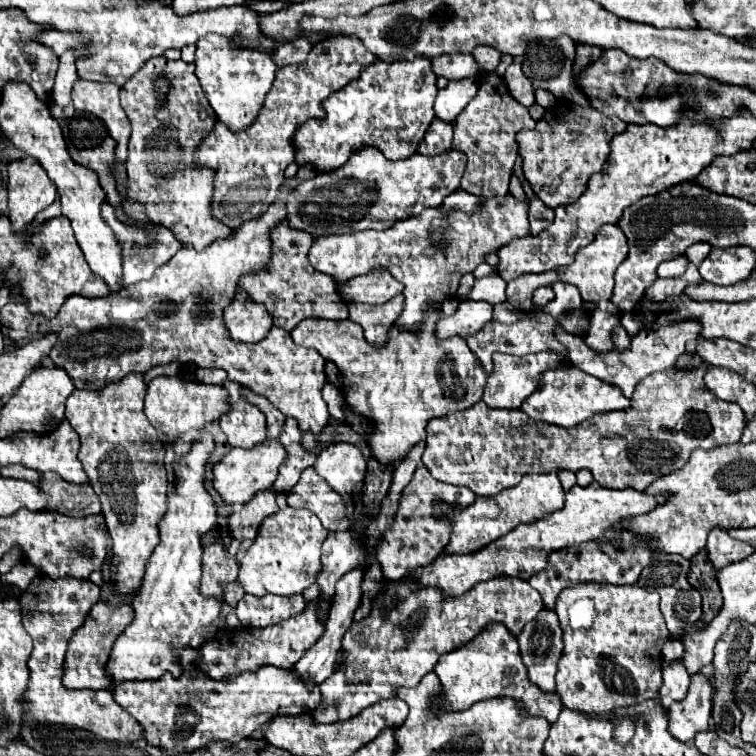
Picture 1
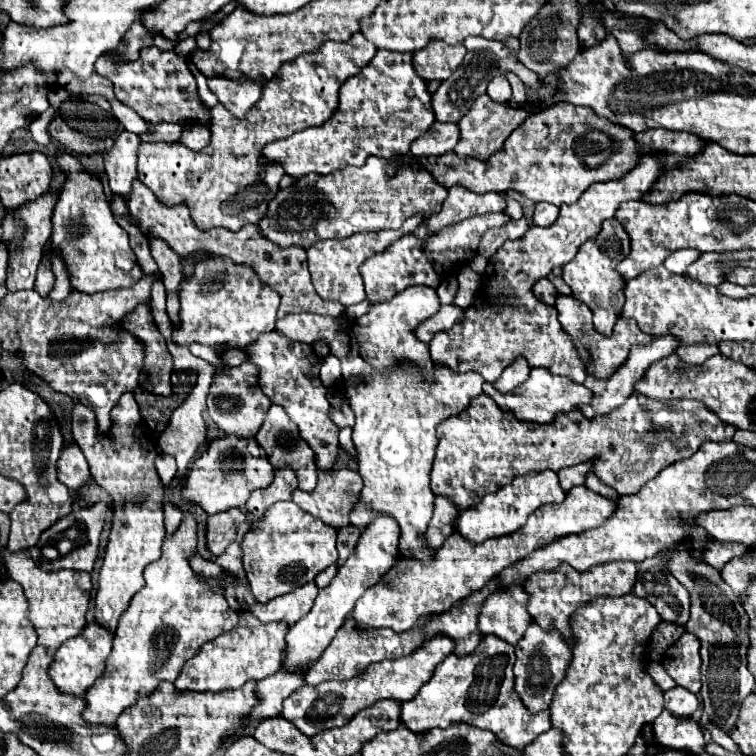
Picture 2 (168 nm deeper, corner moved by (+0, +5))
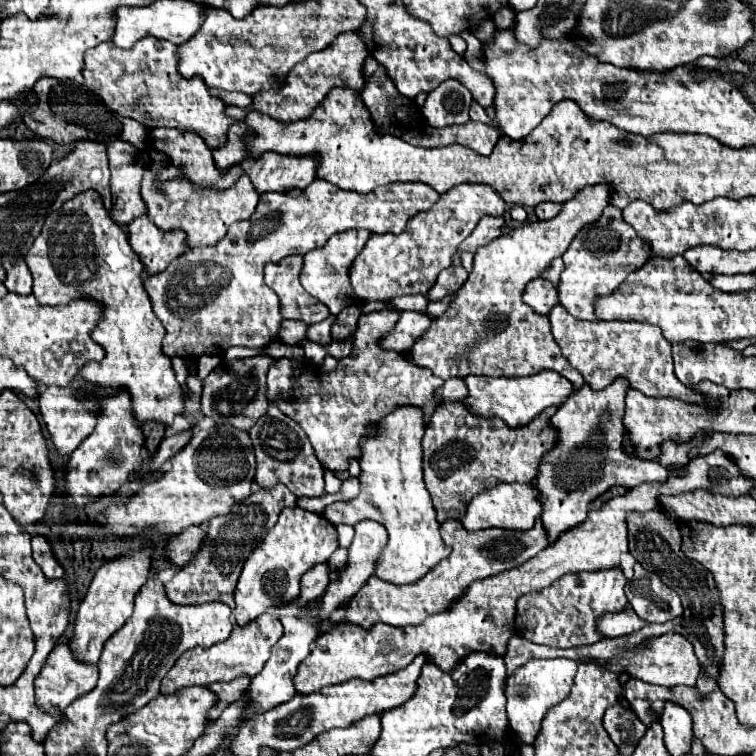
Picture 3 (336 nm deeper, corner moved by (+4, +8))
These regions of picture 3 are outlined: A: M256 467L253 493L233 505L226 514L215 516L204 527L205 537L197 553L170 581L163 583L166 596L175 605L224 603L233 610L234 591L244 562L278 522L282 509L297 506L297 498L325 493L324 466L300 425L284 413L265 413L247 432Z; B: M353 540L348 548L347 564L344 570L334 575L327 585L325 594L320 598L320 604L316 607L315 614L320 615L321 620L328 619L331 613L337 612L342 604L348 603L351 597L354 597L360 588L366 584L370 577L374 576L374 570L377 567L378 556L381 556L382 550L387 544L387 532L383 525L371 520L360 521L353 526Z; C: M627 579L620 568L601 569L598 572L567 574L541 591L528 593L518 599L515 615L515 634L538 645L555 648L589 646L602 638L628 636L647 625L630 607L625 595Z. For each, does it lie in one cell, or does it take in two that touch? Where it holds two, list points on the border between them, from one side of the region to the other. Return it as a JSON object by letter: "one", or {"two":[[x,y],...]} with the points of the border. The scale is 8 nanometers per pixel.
{"A":{"two":[[255,488],[267,489],[280,483],[296,498]]},"B":"one","C":{"two":[[628,606],[617,612],[605,612],[596,620],[597,629],[603,637]]}}

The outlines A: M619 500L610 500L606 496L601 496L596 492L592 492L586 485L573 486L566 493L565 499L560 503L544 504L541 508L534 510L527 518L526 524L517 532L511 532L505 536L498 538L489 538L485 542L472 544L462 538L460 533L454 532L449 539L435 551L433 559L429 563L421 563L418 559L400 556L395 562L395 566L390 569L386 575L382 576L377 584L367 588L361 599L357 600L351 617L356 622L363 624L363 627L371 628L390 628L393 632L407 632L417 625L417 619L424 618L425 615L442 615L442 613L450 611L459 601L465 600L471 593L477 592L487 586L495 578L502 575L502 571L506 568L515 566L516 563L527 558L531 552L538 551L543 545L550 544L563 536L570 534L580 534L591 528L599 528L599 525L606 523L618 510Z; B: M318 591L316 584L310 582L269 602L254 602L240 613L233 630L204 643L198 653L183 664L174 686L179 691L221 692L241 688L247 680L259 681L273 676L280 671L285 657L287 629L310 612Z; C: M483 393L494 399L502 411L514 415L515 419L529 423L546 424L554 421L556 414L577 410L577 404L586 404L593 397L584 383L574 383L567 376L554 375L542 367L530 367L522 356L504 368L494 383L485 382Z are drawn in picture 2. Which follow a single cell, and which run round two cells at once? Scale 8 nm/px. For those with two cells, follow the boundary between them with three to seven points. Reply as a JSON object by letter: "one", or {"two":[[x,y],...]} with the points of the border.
{"A":"one","B":{"two":[[246,612],[251,613],[263,622],[282,620],[289,626]]},"C":{"two":[[531,367],[525,382],[519,384],[511,391],[500,392],[493,383]]}}

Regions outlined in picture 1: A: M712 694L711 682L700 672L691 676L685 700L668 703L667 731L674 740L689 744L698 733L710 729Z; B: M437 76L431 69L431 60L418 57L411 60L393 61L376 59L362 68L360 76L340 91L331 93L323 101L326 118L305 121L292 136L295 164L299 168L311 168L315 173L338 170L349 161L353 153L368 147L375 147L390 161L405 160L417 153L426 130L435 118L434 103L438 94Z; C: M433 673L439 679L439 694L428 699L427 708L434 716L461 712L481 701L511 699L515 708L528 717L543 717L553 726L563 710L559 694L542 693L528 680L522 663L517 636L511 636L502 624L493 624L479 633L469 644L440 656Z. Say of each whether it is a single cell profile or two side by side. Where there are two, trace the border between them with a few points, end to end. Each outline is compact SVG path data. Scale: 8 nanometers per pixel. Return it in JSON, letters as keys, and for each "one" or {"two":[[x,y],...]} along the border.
{"A":"one","B":"one","C":"one"}

